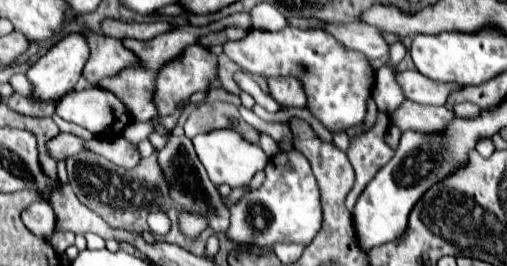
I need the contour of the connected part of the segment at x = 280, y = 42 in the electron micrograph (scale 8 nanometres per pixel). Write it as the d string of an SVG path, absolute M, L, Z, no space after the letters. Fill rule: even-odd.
M285 27L277 33L251 29L245 39L223 43L225 55L235 61L243 71L257 75L297 75L307 93L307 105L315 119L329 131L345 131L365 119L365 103L375 83L375 71L363 55L345 51L329 33L321 29L295 29Z

